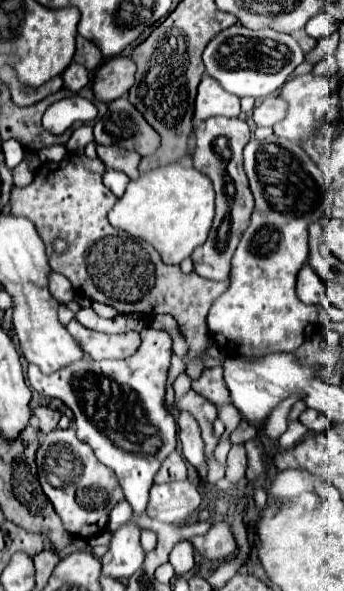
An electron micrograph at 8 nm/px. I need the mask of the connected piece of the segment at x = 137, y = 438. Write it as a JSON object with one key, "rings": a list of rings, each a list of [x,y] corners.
{"rings":[[[152,327],[142,329],[142,343],[138,351],[120,361],[104,359],[94,361],[84,355],[82,361],[76,361],[74,365],[66,365],[58,373],[44,375],[36,365],[28,365],[28,381],[30,385],[44,397],[56,397],[64,401],[74,411],[74,423],[76,423],[76,435],[86,441],[100,463],[104,463],[108,469],[112,469],[120,481],[120,487],[124,491],[126,501],[132,507],[132,513],[136,517],[146,513],[148,505],[148,491],[154,483],[154,475],[158,473],[162,461],[176,449],[176,421],[164,407],[164,385],[166,385],[166,373],[170,367],[170,355],[172,355],[172,339],[166,331],[158,331]]]}

